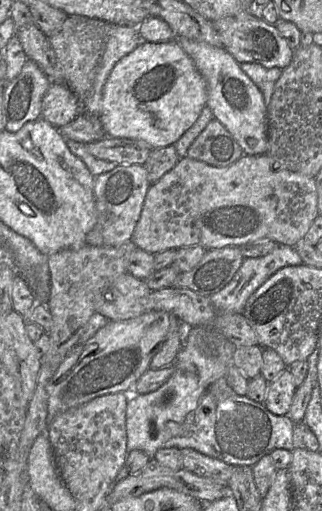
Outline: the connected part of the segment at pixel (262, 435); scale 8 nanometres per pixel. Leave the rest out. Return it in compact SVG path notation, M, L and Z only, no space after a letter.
M220 378L209 388L207 408L199 413L197 423L189 423L188 428L176 431L175 420L167 422L171 439L164 448L191 448L204 455L219 459L234 466L253 466L265 455L275 449L294 449L293 430L295 423L288 415L275 415L263 403L238 395Z

